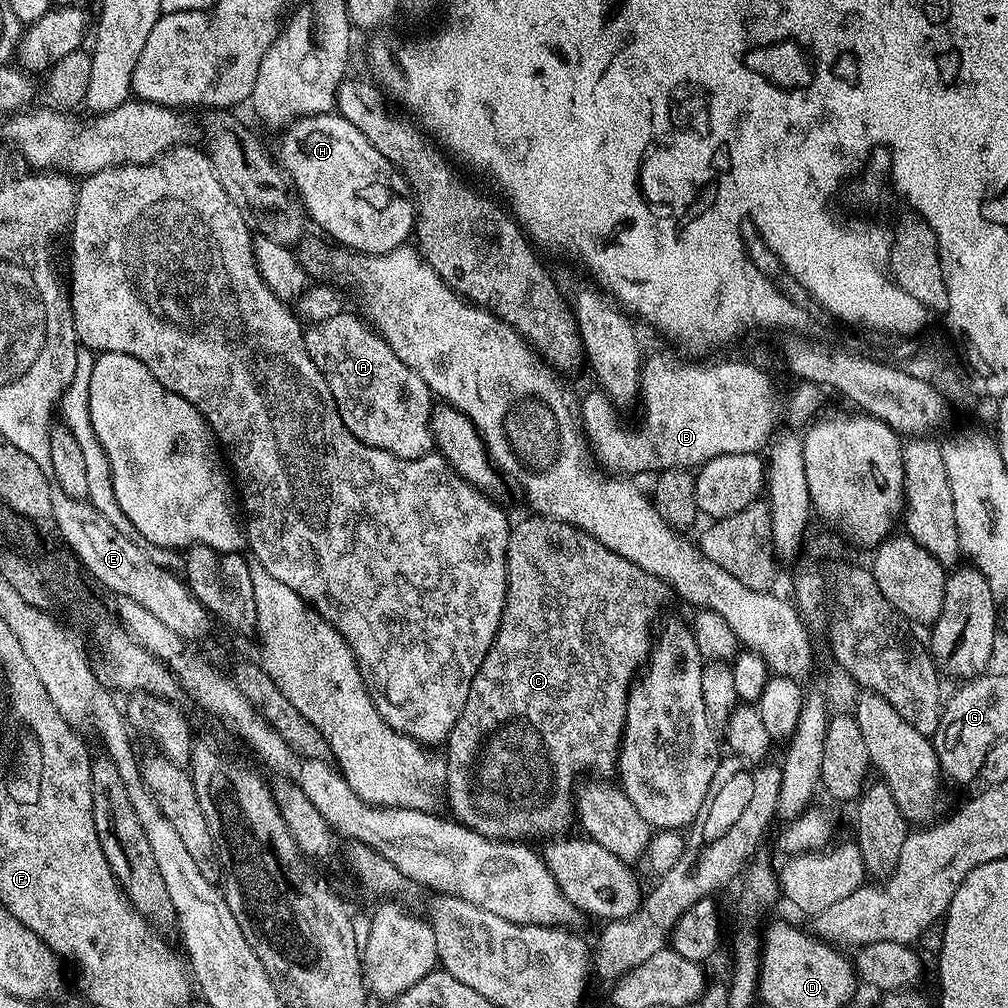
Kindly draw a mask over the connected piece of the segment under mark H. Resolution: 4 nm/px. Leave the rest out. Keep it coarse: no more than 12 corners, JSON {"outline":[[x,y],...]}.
{"outline":[[331,111],[274,159],[307,219],[365,256],[409,243],[408,179]]}

